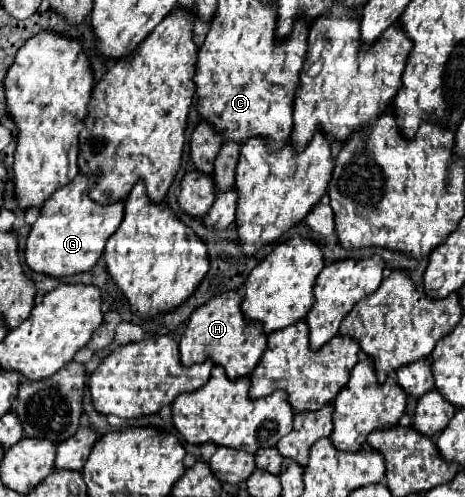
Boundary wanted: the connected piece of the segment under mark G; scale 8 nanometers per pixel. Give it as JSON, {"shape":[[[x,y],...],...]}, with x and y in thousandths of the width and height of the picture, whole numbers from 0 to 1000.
{"shape":[[[168,350],[155,370],[129,378],[125,386],[116,386],[116,394],[108,394],[108,402],[99,402],[99,414],[90,414],[90,427],[56,483],[52,523],[65,543],[112,559],[142,559],[189,547],[206,535],[211,519],[224,511],[228,483],[262,447],[267,406],[232,414],[206,410],[189,394],[189,378],[198,370],[202,366],[194,366],[189,354]]]}

